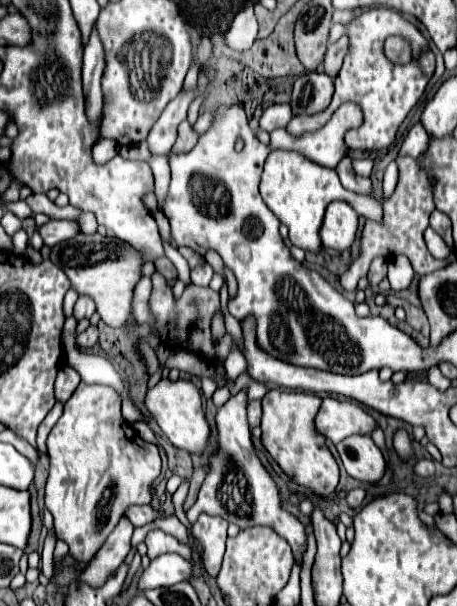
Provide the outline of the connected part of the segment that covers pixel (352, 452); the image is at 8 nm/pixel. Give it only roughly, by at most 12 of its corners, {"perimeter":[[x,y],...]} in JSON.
{"perimeter":[[353,434],[337,444],[347,474],[377,482],[385,458],[371,436]]}

